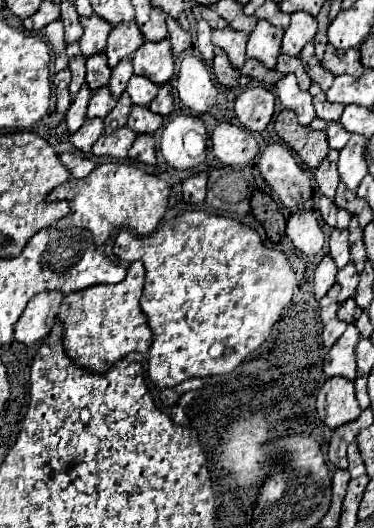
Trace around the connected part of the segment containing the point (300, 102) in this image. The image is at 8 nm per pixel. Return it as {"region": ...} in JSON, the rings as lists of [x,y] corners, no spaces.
{"region":[[[293,73],[285,75],[283,79],[279,79],[275,83],[275,87],[277,87],[277,97],[279,97],[281,105],[295,111],[297,121],[301,125],[309,125],[313,121],[313,117],[315,117],[315,109],[313,109],[309,91],[299,89],[295,75]]]}

